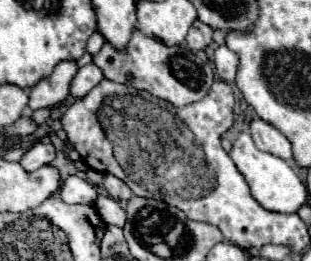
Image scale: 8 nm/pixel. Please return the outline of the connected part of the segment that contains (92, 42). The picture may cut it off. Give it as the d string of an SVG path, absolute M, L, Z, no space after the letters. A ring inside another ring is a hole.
M96 29L96 31L90 35L90 39L88 39L86 51L88 51L90 55L96 55L96 53L102 49L102 45L104 45L104 37L102 37L102 35L100 35L100 31Z

